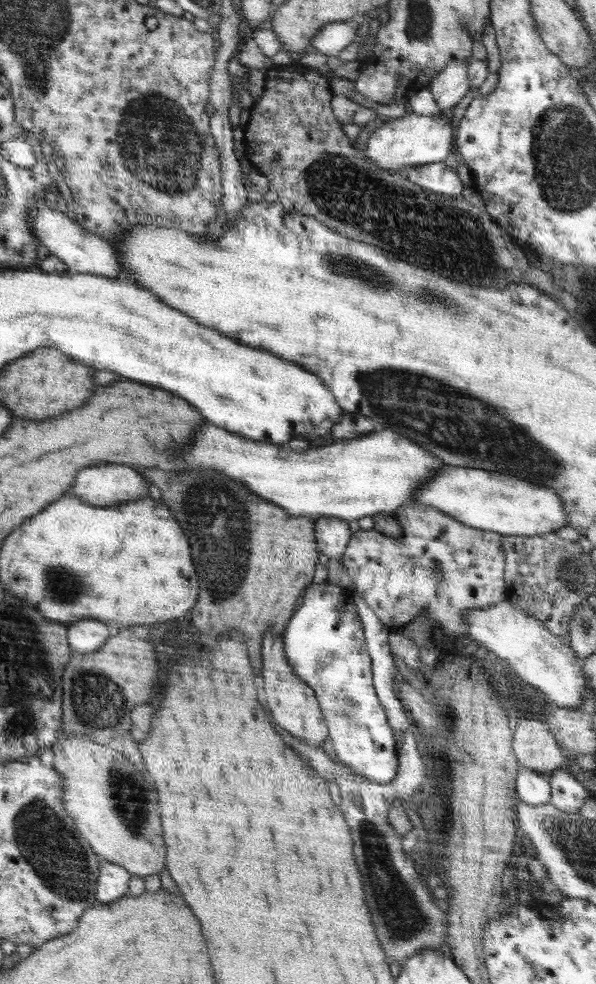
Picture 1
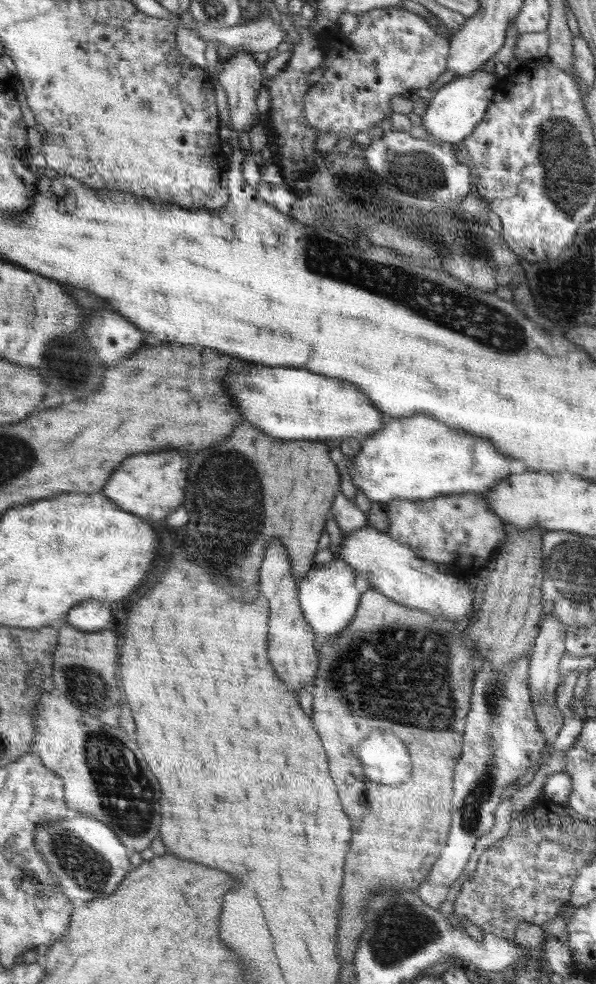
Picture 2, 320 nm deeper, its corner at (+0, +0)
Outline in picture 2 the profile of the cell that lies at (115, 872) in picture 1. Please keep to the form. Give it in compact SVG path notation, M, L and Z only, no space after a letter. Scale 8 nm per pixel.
M71 812L66 821L39 824L34 837L38 851L57 877L58 887L71 902L81 904L112 895L130 872L125 844L111 828L92 816Z

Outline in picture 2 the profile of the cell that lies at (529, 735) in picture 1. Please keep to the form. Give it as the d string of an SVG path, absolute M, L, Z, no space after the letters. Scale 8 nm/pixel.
M546 618L540 622L539 633L535 638L535 643L531 656L529 657L528 688L531 692L533 711L537 718L540 730L544 738L554 741L563 725L562 712L556 706L556 689L559 682L559 664L565 655L565 636L567 626L555 618Z

